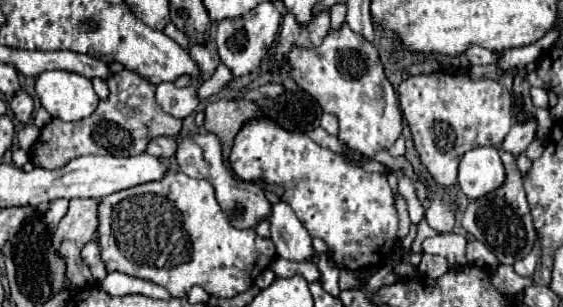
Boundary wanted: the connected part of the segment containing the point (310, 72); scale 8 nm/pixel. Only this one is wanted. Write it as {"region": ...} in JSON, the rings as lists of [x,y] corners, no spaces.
{"region":[[[344,24],[338,32],[330,30],[320,48],[292,48],[288,54],[288,64],[296,84],[312,94],[324,112],[330,112],[338,118],[338,140],[348,148],[348,156],[360,156],[346,158],[348,162],[364,166],[370,158],[374,158],[376,152],[390,150],[390,146],[402,134],[402,114],[398,100],[392,92],[392,84],[384,74],[376,46],[354,34],[348,24]]]}

